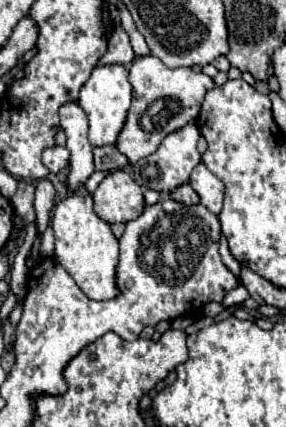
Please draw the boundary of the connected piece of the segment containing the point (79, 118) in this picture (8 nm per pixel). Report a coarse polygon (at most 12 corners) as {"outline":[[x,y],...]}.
{"outline":[[77,103],[59,109],[77,189],[95,171],[87,113]]}

